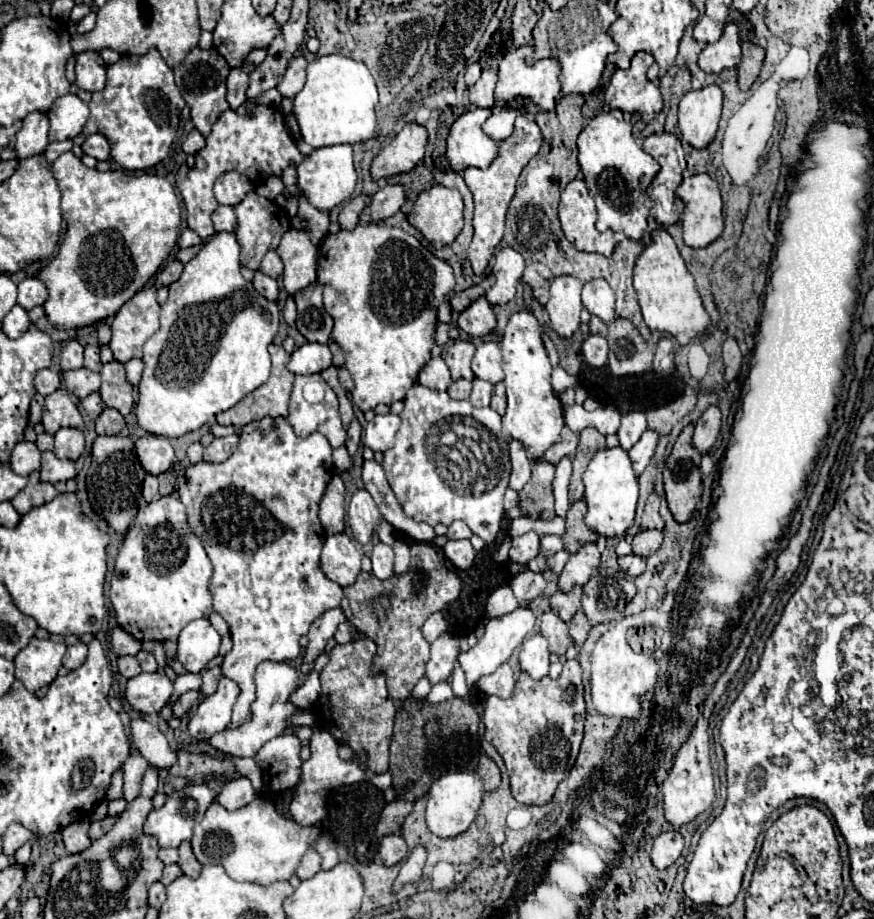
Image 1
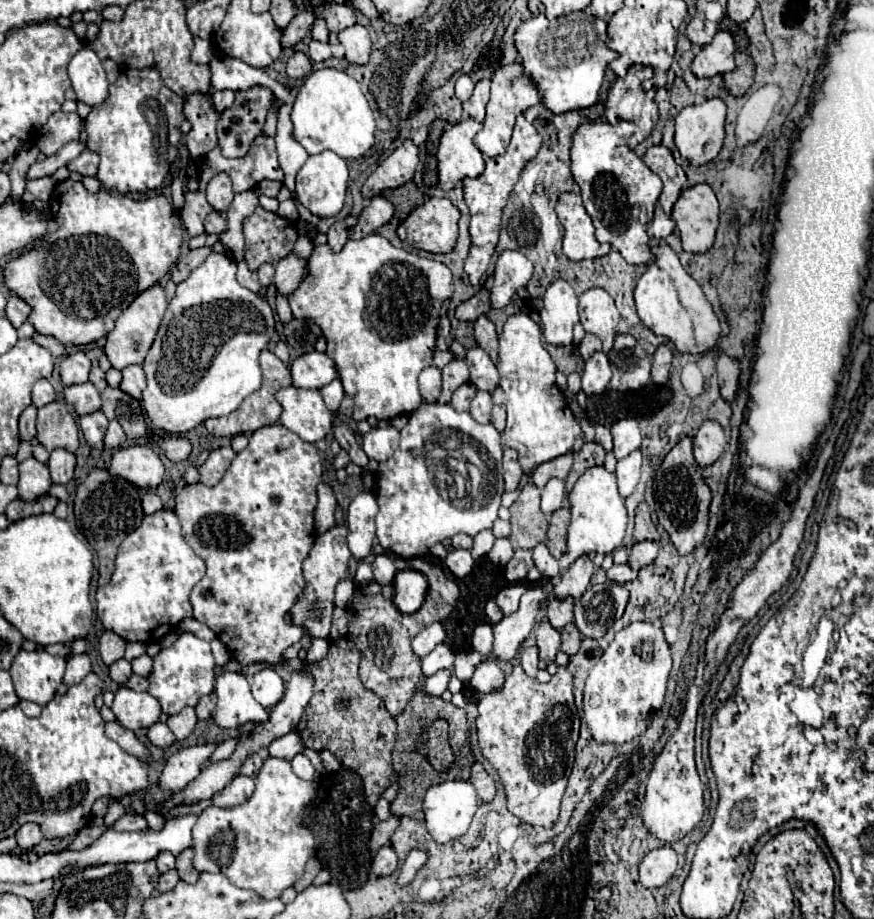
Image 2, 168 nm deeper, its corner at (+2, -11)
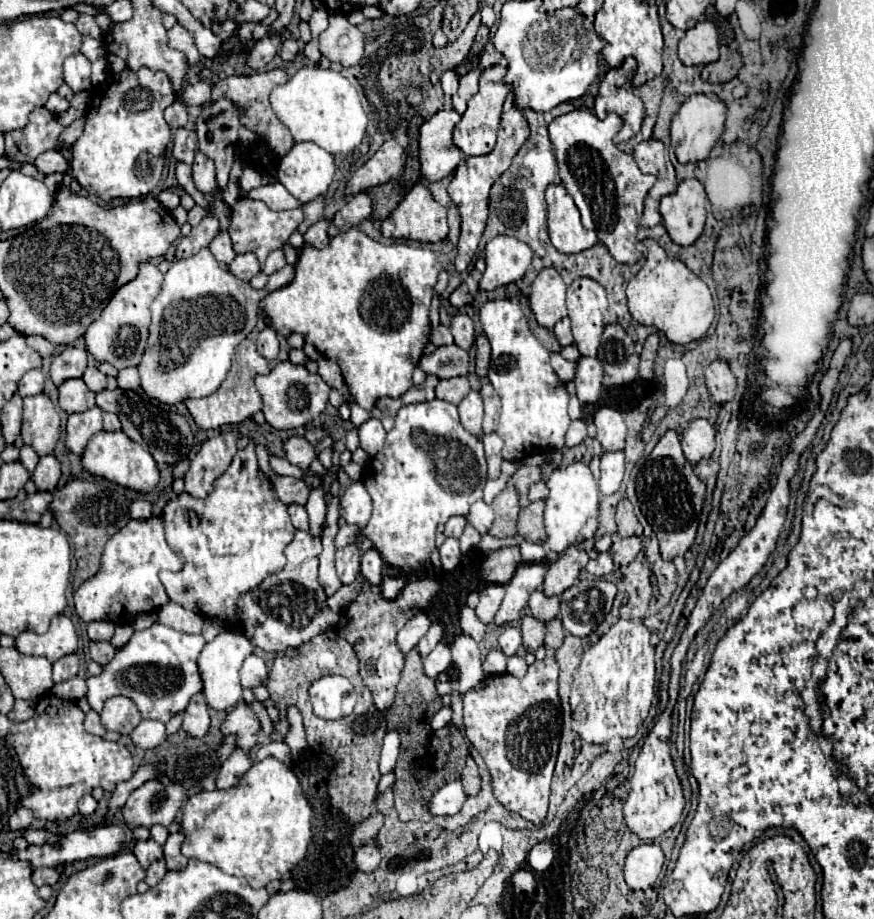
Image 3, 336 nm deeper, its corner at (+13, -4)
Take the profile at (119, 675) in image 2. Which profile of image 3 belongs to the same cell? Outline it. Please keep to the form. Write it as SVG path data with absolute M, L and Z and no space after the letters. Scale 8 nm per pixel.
M101 640L101 642L89 642L89 656L97 662L97 664L107 664L111 658L113 658L113 654L115 654L115 648L111 646L111 642L105 642L105 640Z

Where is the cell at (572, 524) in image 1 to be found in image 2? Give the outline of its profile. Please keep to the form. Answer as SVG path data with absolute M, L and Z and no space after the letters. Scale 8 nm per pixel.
M562 507L558 509L552 519L550 519L550 529L548 529L548 547L550 553L560 559L566 553L566 535L568 535L568 527L570 527L570 509Z

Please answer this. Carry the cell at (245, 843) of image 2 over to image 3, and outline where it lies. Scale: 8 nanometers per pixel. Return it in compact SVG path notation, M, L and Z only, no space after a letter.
M265 758L255 762L237 786L229 790L197 792L187 800L181 822L181 830L185 834L181 852L187 858L197 858L221 868L227 874L245 878L251 888L263 888L271 880L279 880L285 872L293 870L307 854L307 846L311 842L311 814L313 810L303 796L301 784L293 770L275 758Z

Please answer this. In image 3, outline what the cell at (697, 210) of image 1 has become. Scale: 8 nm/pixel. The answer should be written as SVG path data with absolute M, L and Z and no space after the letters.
M683 180L675 194L661 198L661 218L667 234L679 246L695 242L705 226L707 194L699 180Z

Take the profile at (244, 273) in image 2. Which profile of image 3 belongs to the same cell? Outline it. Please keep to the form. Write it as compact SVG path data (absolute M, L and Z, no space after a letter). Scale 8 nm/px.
M219 232L219 234L211 240L209 250L211 250L213 256L215 256L219 262L223 262L223 264L229 264L229 262L235 258L235 250L233 250L233 246L231 246L231 238L229 238L227 232Z

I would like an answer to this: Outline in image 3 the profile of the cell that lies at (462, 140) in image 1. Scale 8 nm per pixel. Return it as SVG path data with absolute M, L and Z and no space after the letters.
M439 110L423 122L419 130L419 162L421 174L429 182L443 180L463 160L461 150L451 148L453 128L461 120L455 110Z

